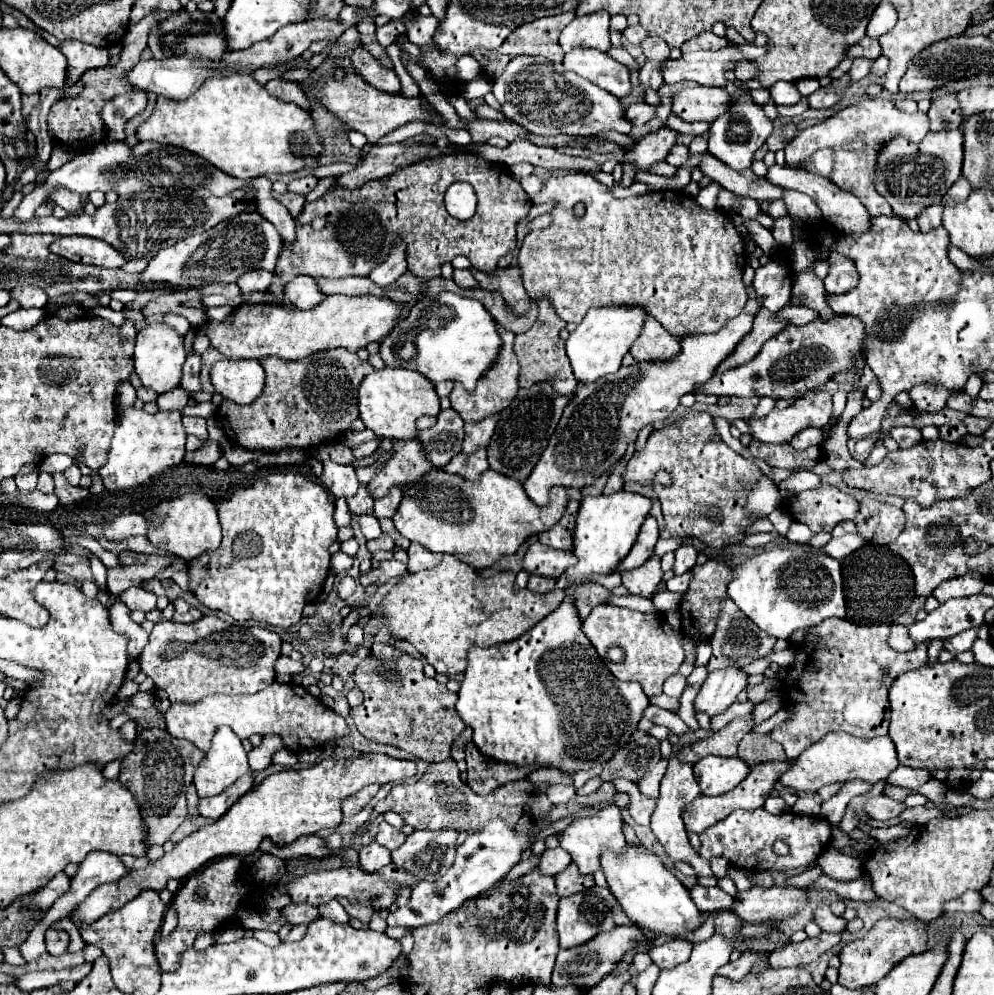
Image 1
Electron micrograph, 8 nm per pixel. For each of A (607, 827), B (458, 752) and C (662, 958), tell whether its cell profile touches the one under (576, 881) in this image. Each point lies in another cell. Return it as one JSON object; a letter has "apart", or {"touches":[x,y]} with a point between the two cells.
{"A":{"touches":[580,870]},"B":"apart","C":"apart"}

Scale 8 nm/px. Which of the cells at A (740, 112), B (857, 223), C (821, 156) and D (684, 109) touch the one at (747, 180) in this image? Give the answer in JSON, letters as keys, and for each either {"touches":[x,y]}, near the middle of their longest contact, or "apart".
{"A":{"touches":[725,163]},"B":{"touches":[773,183]},"C":"apart","D":"apart"}

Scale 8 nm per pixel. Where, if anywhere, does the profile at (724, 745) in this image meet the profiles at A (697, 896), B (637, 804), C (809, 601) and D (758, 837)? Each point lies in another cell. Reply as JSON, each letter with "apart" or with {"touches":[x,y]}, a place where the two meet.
{"A":"apart","B":"apart","C":"apart","D":"apart"}

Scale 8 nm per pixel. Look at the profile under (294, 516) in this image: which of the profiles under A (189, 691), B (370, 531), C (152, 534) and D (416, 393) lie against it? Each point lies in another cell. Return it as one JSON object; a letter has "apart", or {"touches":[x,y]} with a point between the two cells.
{"A":{"touches":[259,624]},"B":"apart","C":{"touches":[221,536]},"D":"apart"}

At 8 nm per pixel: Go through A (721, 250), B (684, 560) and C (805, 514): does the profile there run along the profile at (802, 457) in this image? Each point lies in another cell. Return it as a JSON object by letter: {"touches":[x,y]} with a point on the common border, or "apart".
{"A":"apart","B":"apart","C":"apart"}

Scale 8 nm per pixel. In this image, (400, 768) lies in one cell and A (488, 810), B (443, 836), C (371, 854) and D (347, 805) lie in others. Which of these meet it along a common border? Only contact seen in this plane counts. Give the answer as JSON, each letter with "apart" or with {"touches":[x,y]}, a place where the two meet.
{"A":{"touches":[402,782]},"B":"apart","C":"apart","D":{"touches":[355,793]}}

